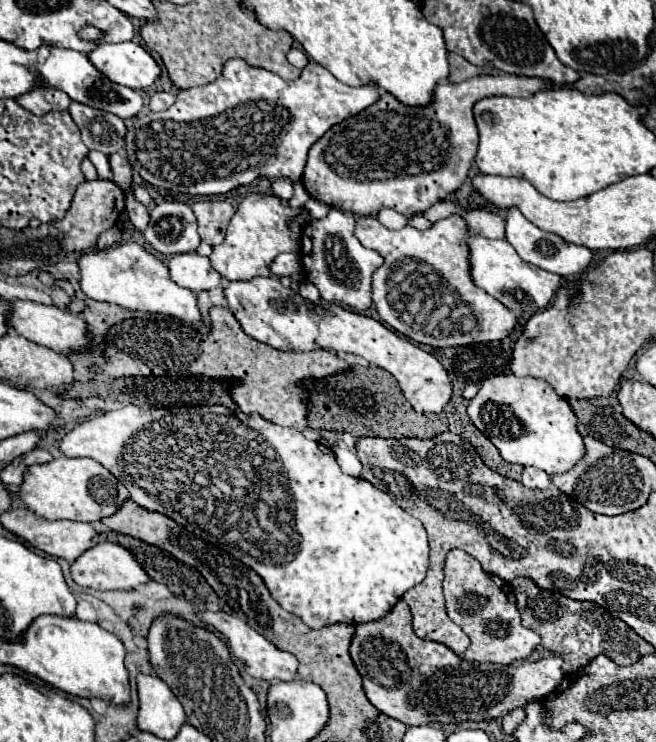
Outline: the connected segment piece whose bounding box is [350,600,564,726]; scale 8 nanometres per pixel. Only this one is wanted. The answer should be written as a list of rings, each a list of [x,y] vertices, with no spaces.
[[[398,600],[384,618],[356,626],[350,656],[362,676],[362,688],[370,704],[406,726],[500,718],[532,700],[546,698],[564,678],[560,656],[504,668],[500,664],[468,662],[440,642],[422,640],[412,630],[410,608],[404,600]]]

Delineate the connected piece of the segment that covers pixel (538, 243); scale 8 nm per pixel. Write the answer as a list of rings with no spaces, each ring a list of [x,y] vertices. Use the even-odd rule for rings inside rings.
[[[510,208],[506,212],[506,240],[514,246],[514,250],[518,252],[518,256],[532,264],[532,266],[538,266],[546,272],[552,272],[552,274],[560,274],[560,276],[578,276],[582,274],[588,264],[592,262],[594,258],[594,252],[584,248],[584,246],[574,246],[574,244],[568,244],[566,240],[562,240],[560,236],[552,234],[552,232],[544,232],[540,230],[538,226],[534,226],[532,222],[528,222],[520,210],[516,208]]]

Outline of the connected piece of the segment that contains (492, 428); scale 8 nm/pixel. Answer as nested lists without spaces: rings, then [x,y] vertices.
[[[500,374],[484,380],[478,394],[468,404],[468,416],[498,448],[504,462],[510,464],[536,466],[548,474],[560,474],[570,470],[586,454],[570,404],[554,394],[548,382],[538,378]]]

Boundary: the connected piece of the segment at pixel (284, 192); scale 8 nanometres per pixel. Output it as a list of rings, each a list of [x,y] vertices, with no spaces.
[[[284,178],[274,180],[274,182],[270,184],[270,190],[272,190],[274,196],[278,196],[278,198],[284,200],[284,202],[288,202],[288,200],[292,198],[292,194],[294,194],[294,190],[292,190],[292,182],[286,182]]]

